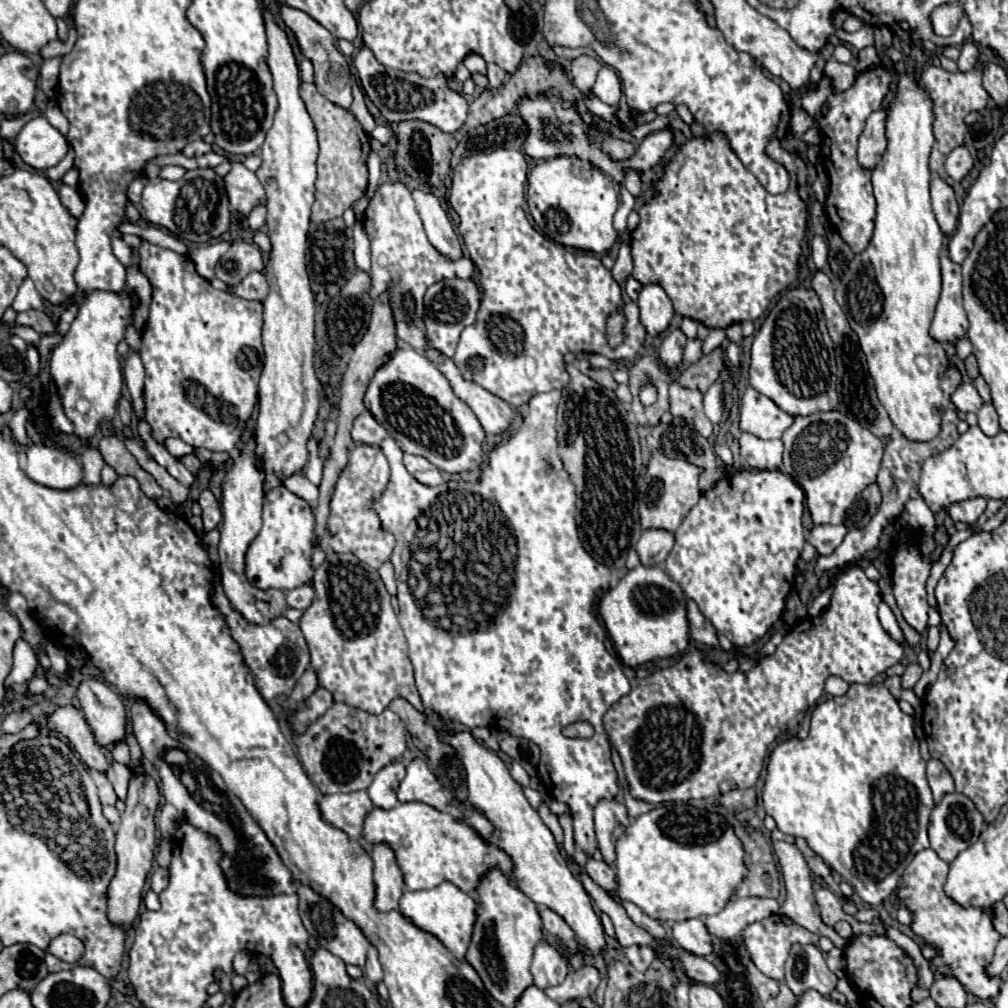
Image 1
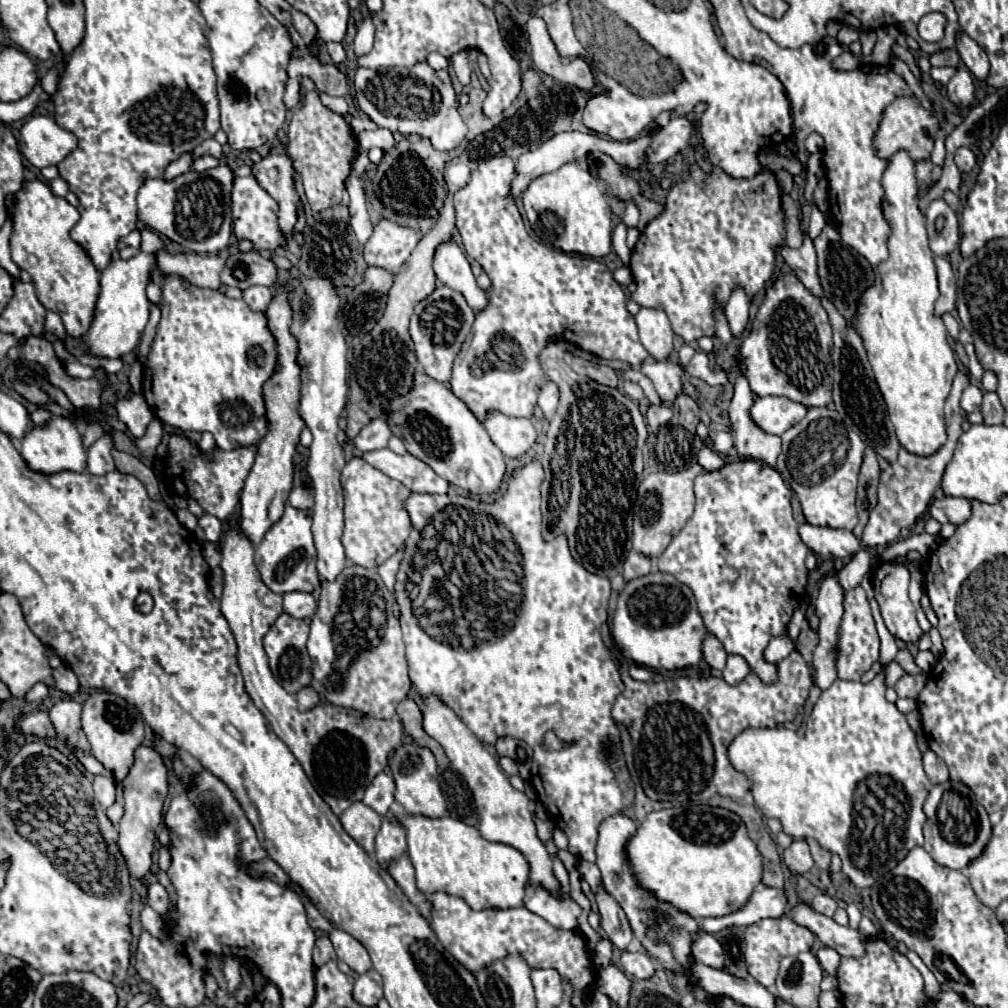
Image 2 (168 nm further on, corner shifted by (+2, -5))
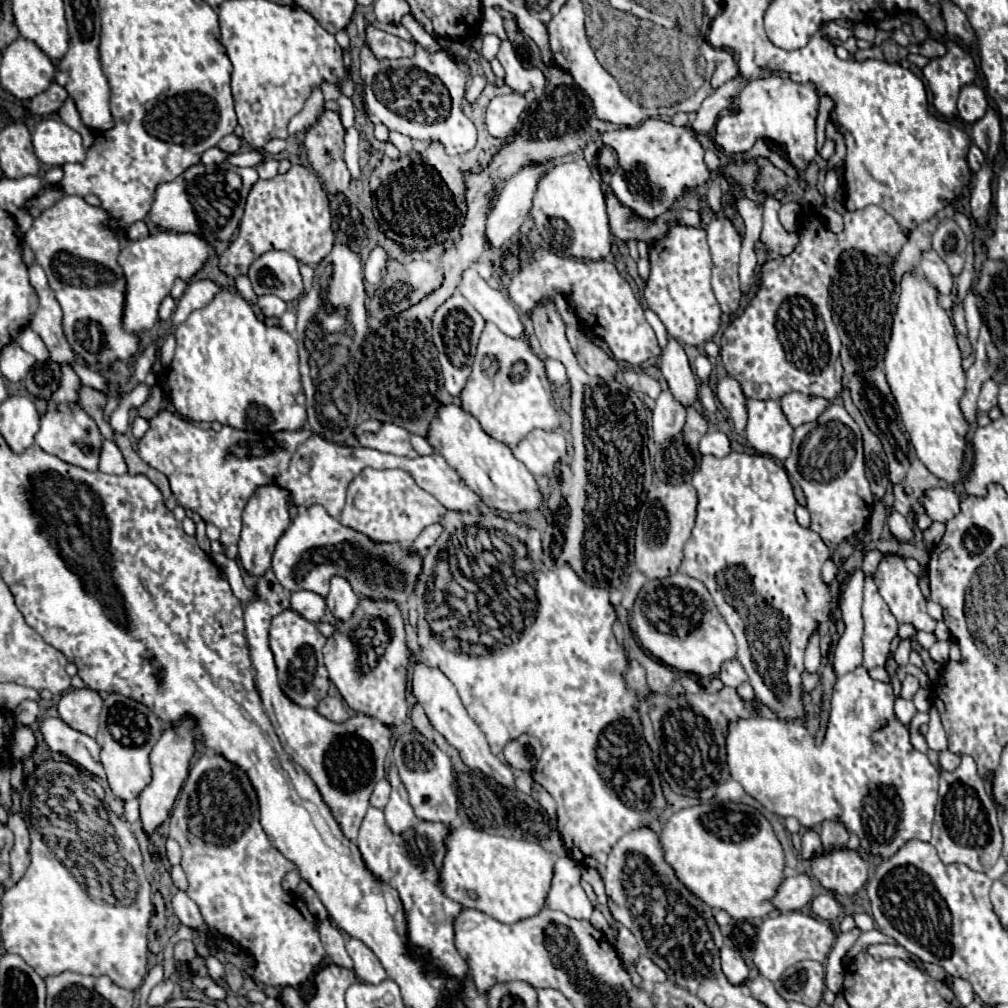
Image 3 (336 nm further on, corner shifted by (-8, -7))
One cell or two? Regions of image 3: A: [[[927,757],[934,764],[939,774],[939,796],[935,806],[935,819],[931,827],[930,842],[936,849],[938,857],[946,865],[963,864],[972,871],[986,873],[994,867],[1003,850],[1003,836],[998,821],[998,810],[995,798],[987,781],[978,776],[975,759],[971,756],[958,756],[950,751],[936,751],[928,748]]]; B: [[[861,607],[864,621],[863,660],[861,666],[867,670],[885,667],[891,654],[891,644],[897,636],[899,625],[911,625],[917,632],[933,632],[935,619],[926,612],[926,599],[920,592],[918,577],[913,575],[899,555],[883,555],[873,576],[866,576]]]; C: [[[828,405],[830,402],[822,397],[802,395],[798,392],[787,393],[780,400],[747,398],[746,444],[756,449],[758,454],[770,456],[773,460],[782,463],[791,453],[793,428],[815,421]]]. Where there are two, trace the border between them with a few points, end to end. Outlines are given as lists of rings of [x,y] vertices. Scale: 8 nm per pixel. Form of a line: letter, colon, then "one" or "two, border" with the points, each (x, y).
A: two, border (939, 754), (938, 763), (942, 768), (949, 771), (957, 767), (961, 756)
B: two, border (873, 576), (873, 583), (879, 595), (899, 624)
C: two, border (779, 400), (778, 405), (781, 412), (792, 428)

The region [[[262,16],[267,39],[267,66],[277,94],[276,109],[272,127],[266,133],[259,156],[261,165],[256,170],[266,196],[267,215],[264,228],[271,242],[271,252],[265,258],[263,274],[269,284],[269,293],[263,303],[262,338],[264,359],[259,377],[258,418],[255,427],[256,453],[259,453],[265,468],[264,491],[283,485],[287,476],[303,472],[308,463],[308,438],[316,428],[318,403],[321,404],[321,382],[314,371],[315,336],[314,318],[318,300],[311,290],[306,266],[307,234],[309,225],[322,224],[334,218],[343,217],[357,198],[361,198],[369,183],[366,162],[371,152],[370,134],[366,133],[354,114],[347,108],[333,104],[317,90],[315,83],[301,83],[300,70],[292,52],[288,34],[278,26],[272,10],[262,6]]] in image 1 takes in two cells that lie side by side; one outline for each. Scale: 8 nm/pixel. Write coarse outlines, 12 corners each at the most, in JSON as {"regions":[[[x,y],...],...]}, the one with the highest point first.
{"regions":[[[288,34],[256,170],[271,242],[256,453],[264,491],[308,463],[321,382],[306,266],[319,144]],[[315,83],[300,96],[319,144],[311,223],[365,194],[366,133]]]}

